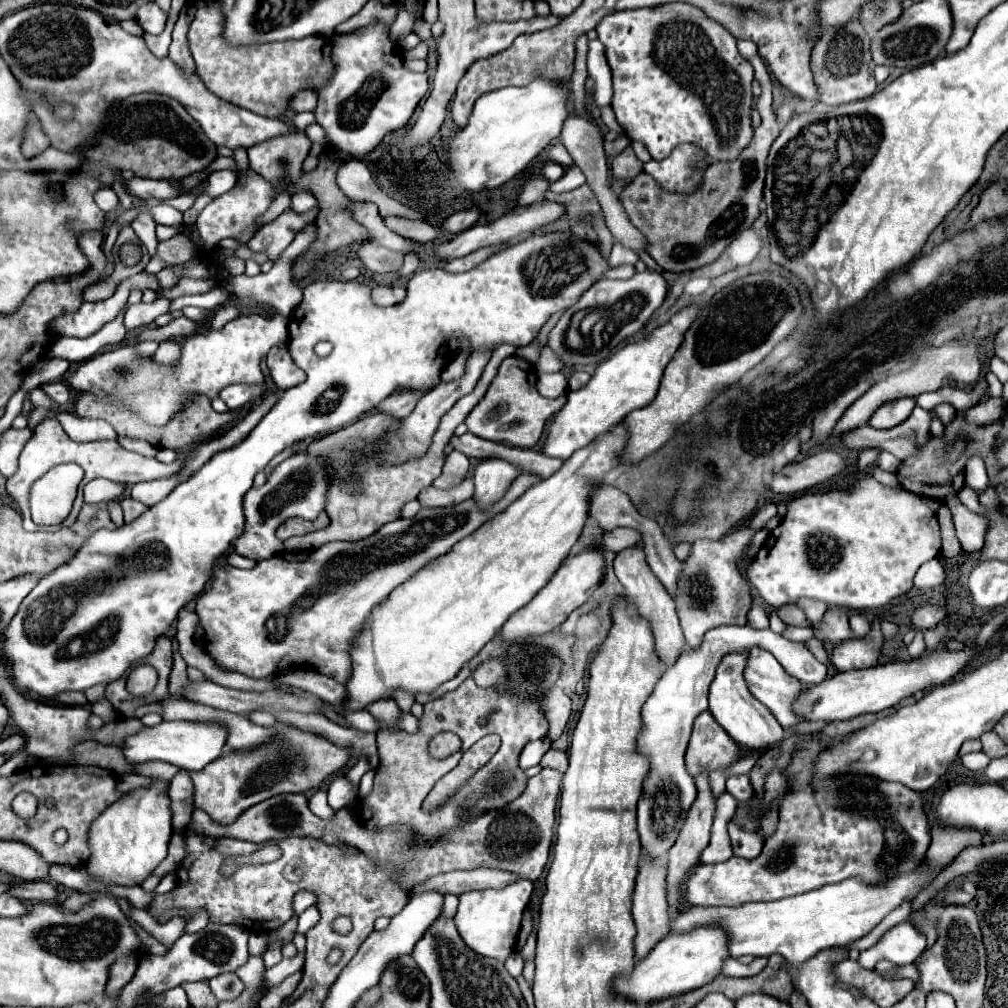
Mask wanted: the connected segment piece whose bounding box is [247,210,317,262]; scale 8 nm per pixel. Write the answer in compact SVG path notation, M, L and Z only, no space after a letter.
M285 210L273 222L259 228L259 232L255 232L255 236L247 242L247 246L255 252L265 252L269 260L275 262L277 256L283 252L283 248L291 244L295 234L303 230L309 224L309 220L313 220L315 216L317 216L315 210L313 212L309 210L307 216L297 214L293 210Z

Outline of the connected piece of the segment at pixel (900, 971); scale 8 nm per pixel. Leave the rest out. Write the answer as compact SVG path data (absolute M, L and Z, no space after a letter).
M913 964L901 966L888 977L907 977L912 978L915 985L919 983L919 972Z

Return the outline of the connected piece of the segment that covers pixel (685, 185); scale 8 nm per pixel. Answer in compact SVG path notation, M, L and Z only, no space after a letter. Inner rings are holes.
M679 144L669 158L665 160L649 160L643 170L651 174L663 190L669 192L683 192L689 194L697 188L699 178L697 172L705 168L705 162L701 162L701 152L695 146ZM693 162L699 162L699 166L693 166Z

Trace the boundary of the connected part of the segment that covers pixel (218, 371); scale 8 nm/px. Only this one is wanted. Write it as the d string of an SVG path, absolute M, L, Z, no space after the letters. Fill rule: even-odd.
M255 314L239 316L227 322L221 330L205 326L203 332L197 332L185 340L181 348L181 360L175 368L155 366L149 358L139 358L133 346L119 346L83 362L69 380L45 382L43 392L55 404L67 402L69 388L77 388L81 392L91 390L99 396L123 394L125 404L131 410L135 410L147 422L161 426L175 412L179 412L179 408L191 394L205 394L209 398L215 398L217 392L229 384L263 384L265 378L261 370L261 358L269 352L273 344L287 340L287 324L289 318L281 314L273 318Z

